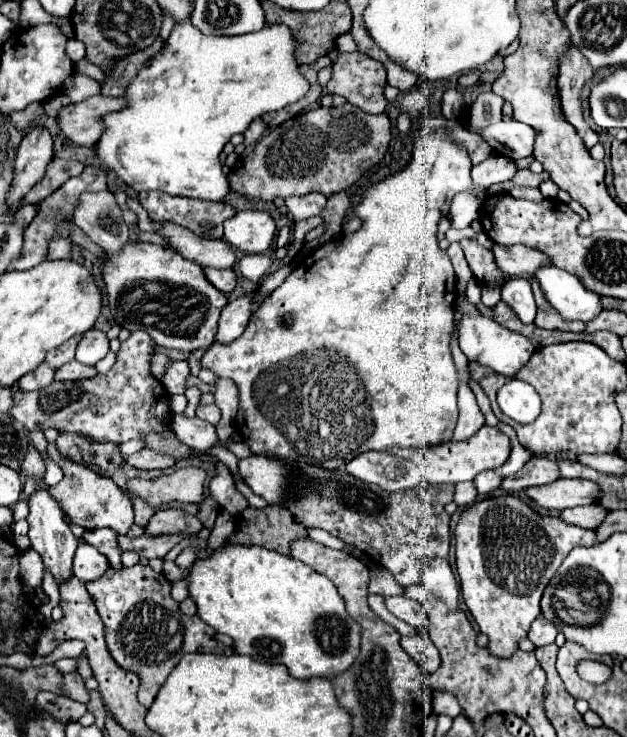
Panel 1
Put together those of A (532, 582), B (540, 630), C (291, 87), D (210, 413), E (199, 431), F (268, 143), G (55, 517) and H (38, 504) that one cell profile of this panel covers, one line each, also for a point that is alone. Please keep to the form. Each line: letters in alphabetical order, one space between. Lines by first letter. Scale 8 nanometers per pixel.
A
B
C
D
E
F
G H

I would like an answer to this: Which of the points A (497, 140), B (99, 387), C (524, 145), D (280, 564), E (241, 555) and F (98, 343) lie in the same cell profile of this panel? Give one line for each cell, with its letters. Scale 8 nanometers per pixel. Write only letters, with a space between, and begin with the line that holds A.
A C
B
D E
F

